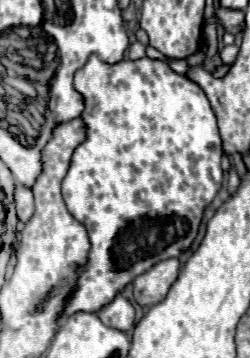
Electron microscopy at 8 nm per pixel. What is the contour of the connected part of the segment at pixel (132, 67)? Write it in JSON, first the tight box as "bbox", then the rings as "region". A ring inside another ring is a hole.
{"bbox":[62,56,224,318],"region":[[[90,56],[88,62],[76,72],[74,86],[84,96],[86,108],[82,112],[82,120],[88,124],[88,140],[84,144],[80,144],[72,156],[70,170],[68,170],[66,178],[62,180],[62,196],[64,196],[64,202],[70,210],[70,214],[86,226],[90,244],[92,244],[92,252],[88,256],[88,268],[84,268],[84,272],[80,272],[80,284],[76,288],[76,296],[72,296],[72,300],[68,300],[68,312],[64,312],[64,318],[74,312],[96,312],[96,308],[102,308],[104,304],[108,304],[108,300],[112,300],[112,296],[116,296],[116,292],[120,292],[138,274],[146,272],[152,264],[166,260],[166,258],[174,258],[180,252],[184,252],[186,248],[190,248],[190,244],[194,242],[194,238],[198,234],[198,226],[200,226],[204,208],[214,200],[214,196],[218,194],[218,190],[222,186],[220,158],[224,154],[218,120],[216,120],[216,114],[214,114],[204,90],[190,78],[172,72],[164,62],[150,60],[144,56],[136,62],[122,60],[114,66],[110,66],[110,64],[104,64],[98,56]]]}

